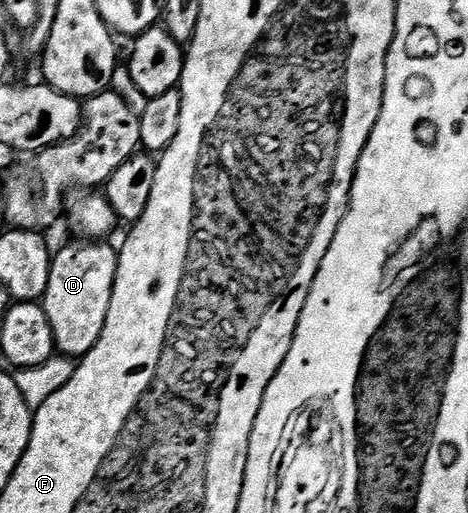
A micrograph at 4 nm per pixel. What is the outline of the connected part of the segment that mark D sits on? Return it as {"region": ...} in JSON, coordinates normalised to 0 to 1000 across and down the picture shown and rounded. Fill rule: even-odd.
{"region":[[[160,470],[154,481],[135,481],[115,491],[105,524],[105,556],[96,563],[88,595],[96,602],[96,618],[105,618],[124,690],[145,696],[190,690],[224,641],[224,618],[233,618],[233,595],[241,587],[241,559],[254,522],[254,491],[233,476],[229,470]]]}

